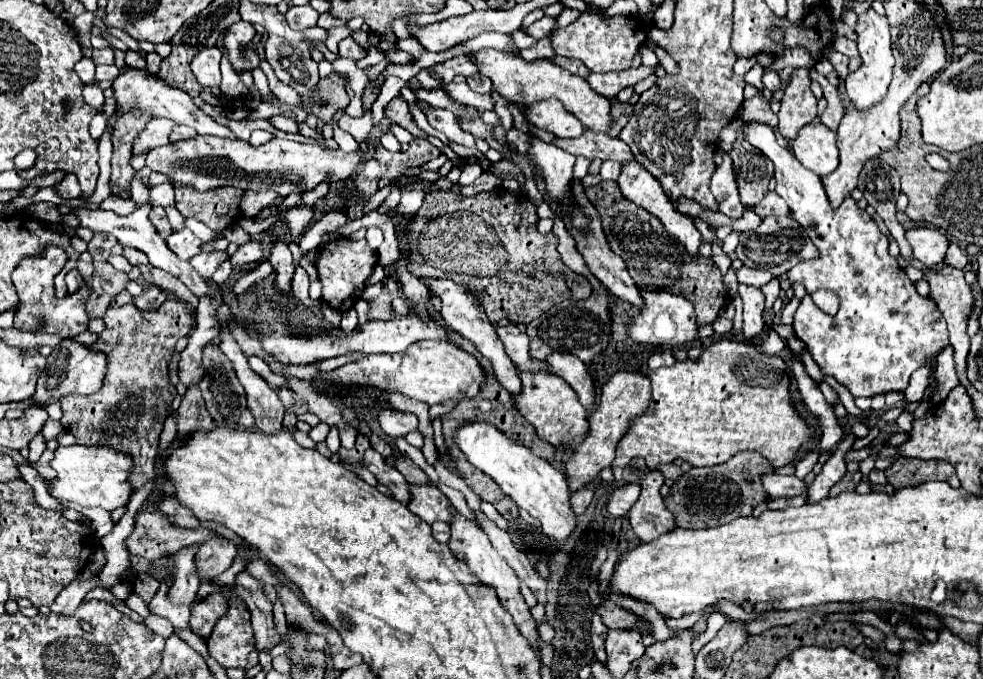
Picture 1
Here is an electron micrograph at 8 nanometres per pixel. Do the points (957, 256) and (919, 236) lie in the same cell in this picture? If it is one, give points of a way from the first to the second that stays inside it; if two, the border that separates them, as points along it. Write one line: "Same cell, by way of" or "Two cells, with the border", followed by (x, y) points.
Two cells, with the border (943, 264), (950, 243), (952, 241)

